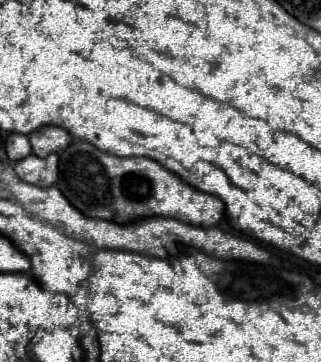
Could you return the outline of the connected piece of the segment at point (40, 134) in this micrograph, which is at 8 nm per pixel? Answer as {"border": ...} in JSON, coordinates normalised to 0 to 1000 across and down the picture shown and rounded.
{"border":[[[134,348],[90,370],[90,392],[97,392],[103,425],[121,436],[140,436],[159,420],[184,420],[209,409],[221,392],[221,376],[209,359],[184,348]]]}

